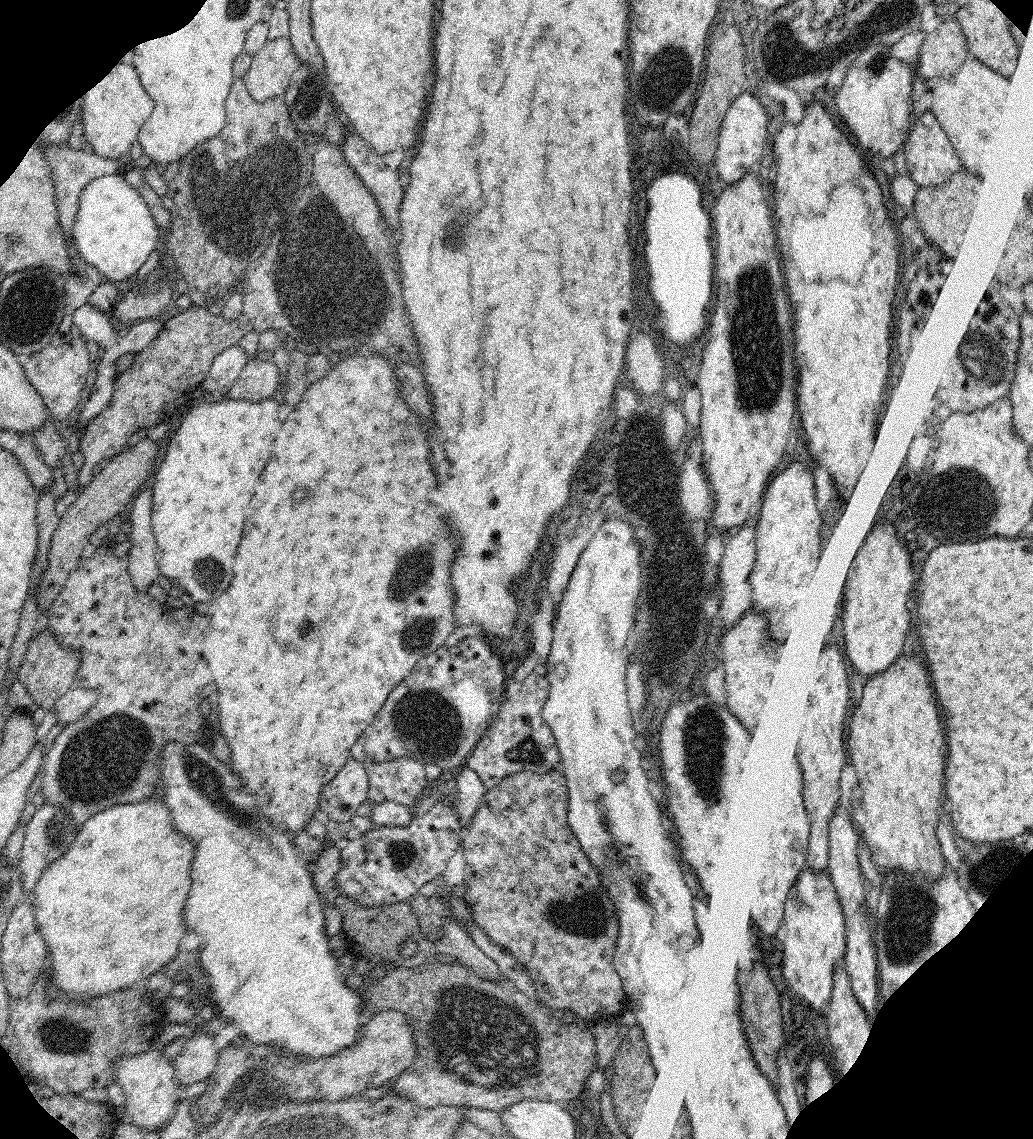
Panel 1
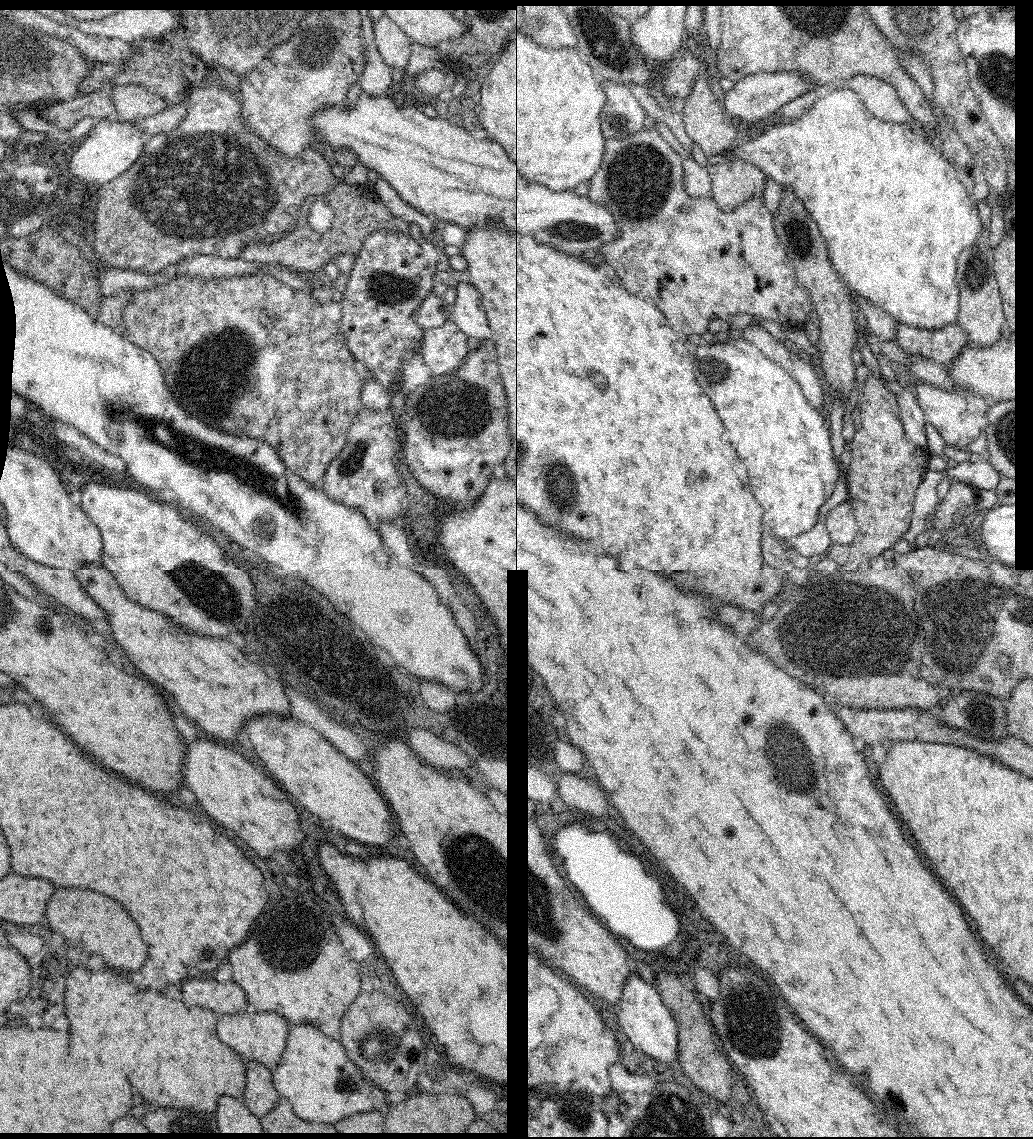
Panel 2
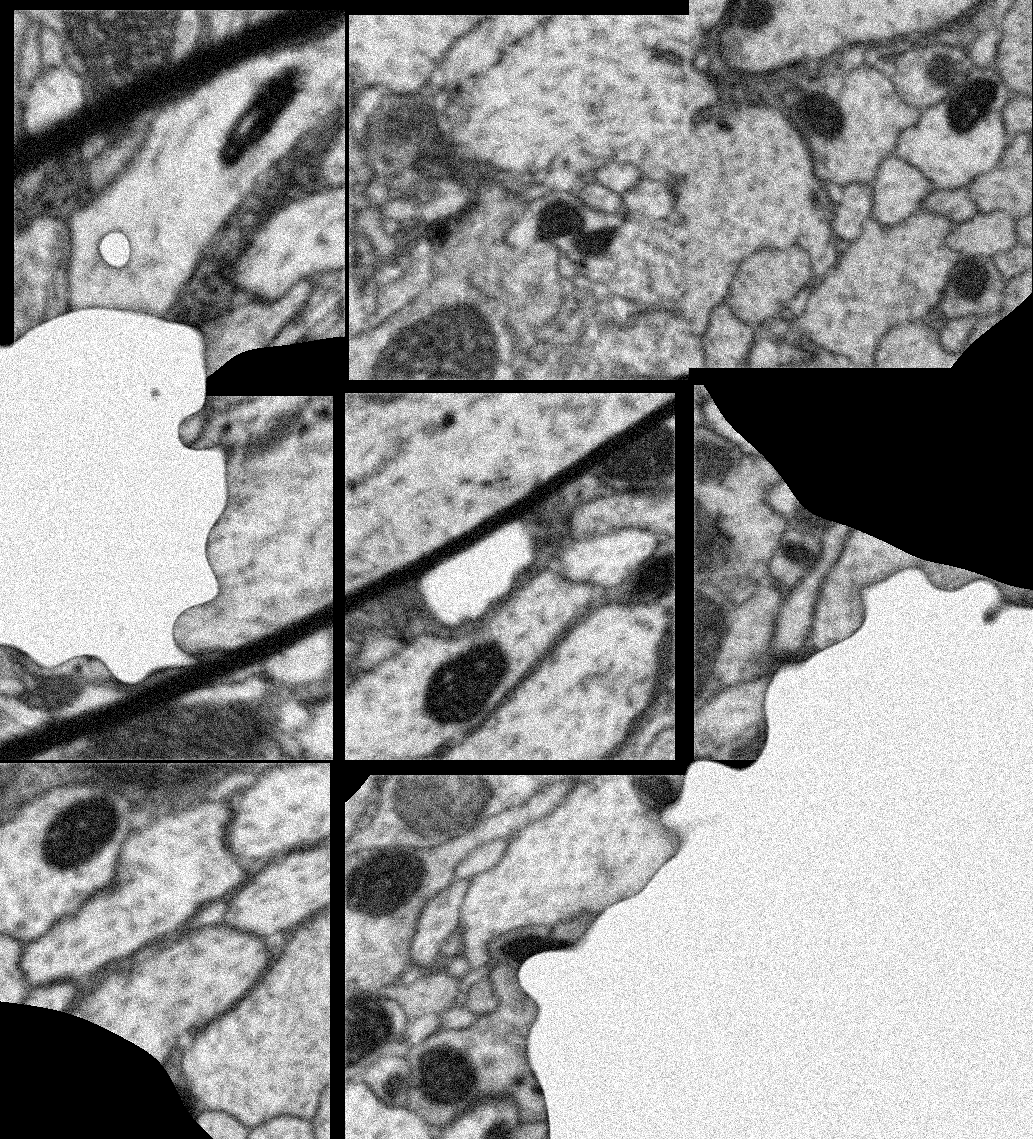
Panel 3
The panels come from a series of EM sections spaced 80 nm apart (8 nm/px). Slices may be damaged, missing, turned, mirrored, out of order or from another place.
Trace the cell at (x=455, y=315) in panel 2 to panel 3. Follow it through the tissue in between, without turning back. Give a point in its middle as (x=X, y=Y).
(x=616, y=176)

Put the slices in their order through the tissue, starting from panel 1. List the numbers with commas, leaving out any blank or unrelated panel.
1, 2, 3

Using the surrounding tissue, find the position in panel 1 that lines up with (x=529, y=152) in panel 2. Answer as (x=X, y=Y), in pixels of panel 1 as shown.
(x=148, y=866)

